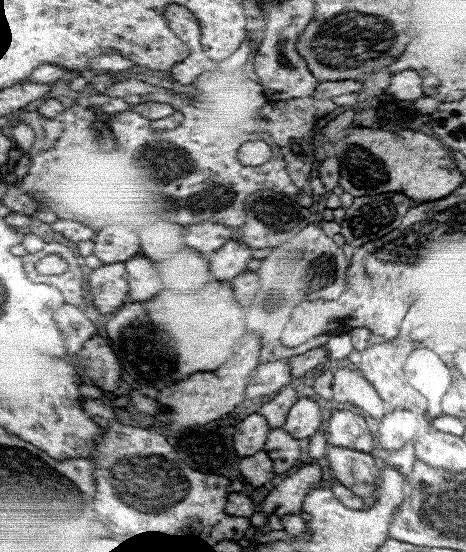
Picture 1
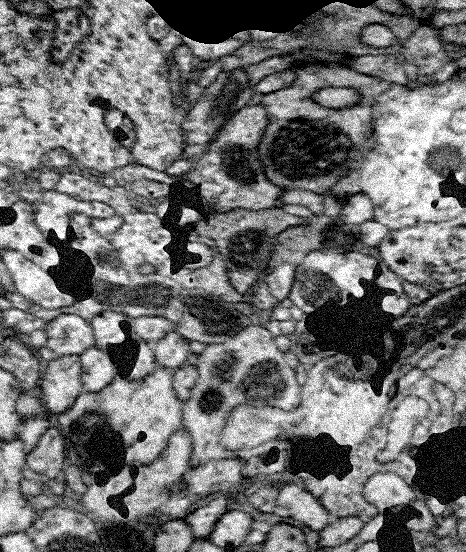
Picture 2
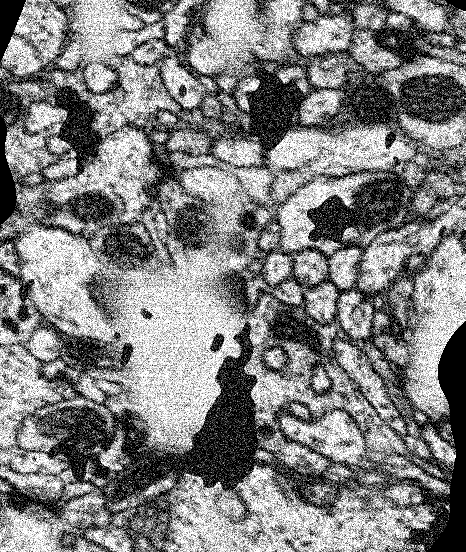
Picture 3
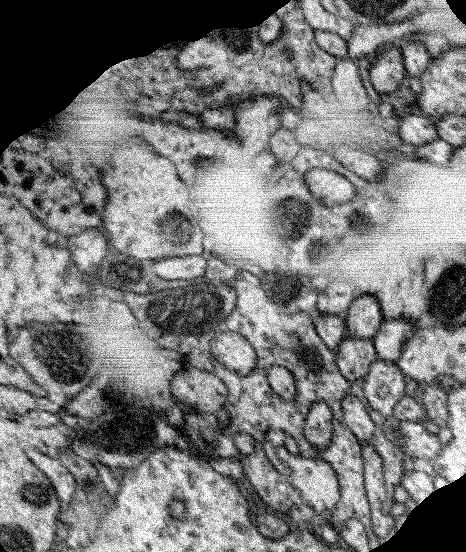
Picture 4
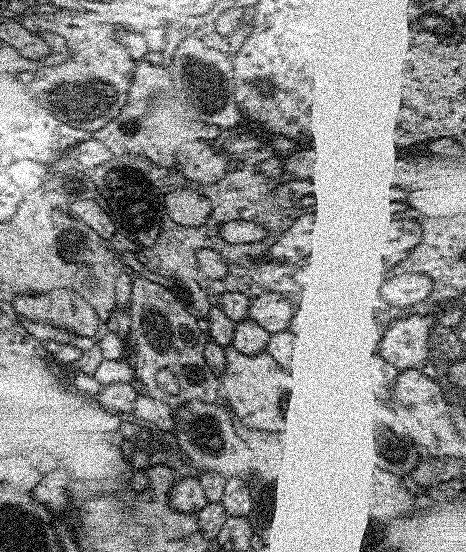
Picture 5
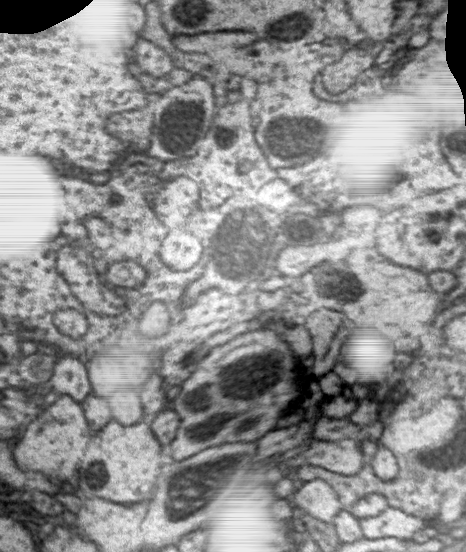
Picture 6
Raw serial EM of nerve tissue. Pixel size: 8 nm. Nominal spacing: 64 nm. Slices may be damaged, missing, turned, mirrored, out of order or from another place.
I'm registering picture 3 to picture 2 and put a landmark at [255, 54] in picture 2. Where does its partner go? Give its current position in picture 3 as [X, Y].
[82, 521]

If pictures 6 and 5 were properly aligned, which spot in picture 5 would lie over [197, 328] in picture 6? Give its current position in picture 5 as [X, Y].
[178, 273]

